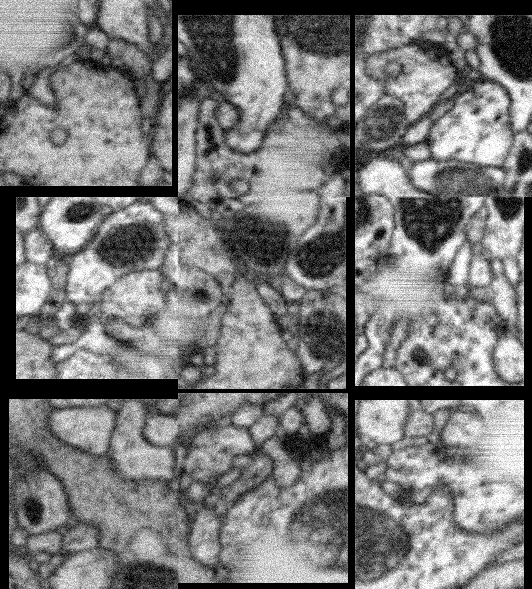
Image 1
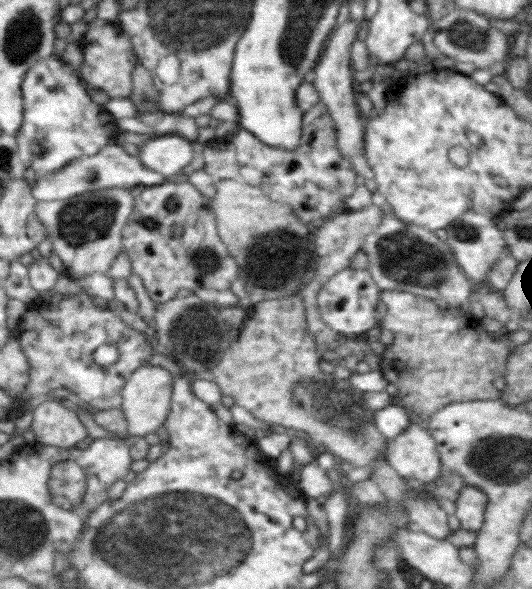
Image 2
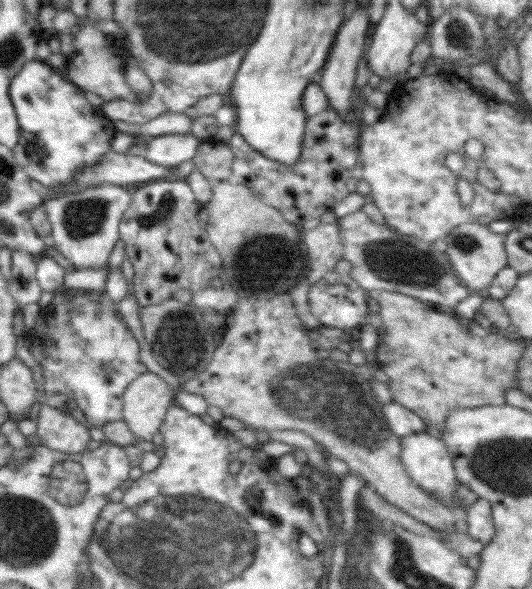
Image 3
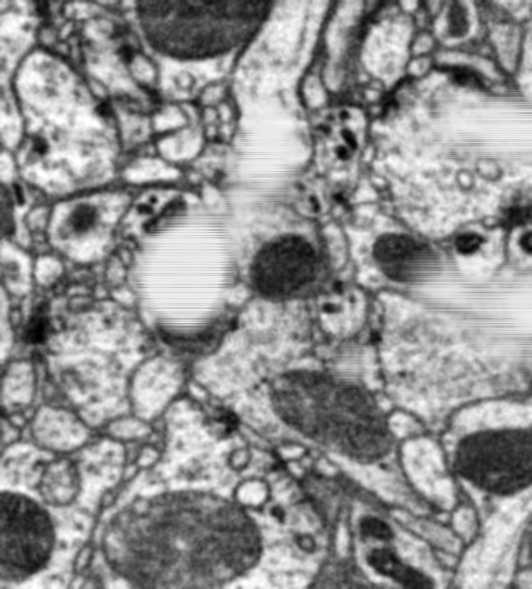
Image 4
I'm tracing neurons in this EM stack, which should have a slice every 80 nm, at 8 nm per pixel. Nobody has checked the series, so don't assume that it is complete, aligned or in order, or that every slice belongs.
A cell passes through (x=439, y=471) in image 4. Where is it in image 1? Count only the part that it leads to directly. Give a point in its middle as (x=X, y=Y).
(x=135, y=459)

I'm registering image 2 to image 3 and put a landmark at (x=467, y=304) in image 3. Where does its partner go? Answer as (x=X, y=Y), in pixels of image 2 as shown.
(x=467, y=299)

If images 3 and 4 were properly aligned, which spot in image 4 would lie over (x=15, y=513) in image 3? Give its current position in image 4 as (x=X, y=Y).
(x=9, y=515)

